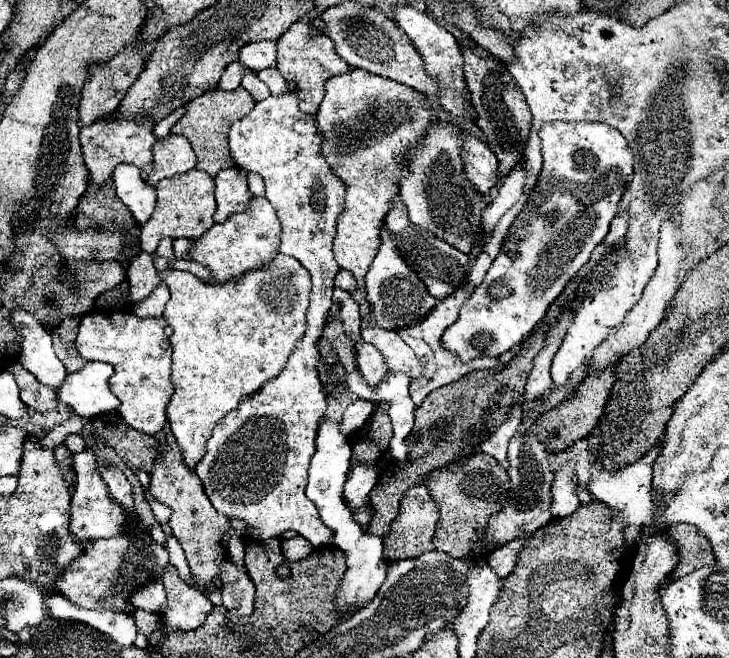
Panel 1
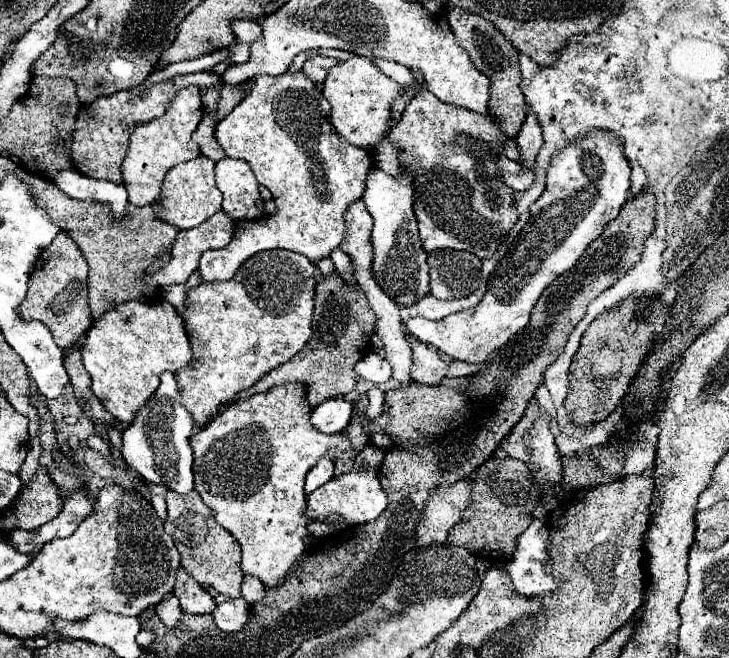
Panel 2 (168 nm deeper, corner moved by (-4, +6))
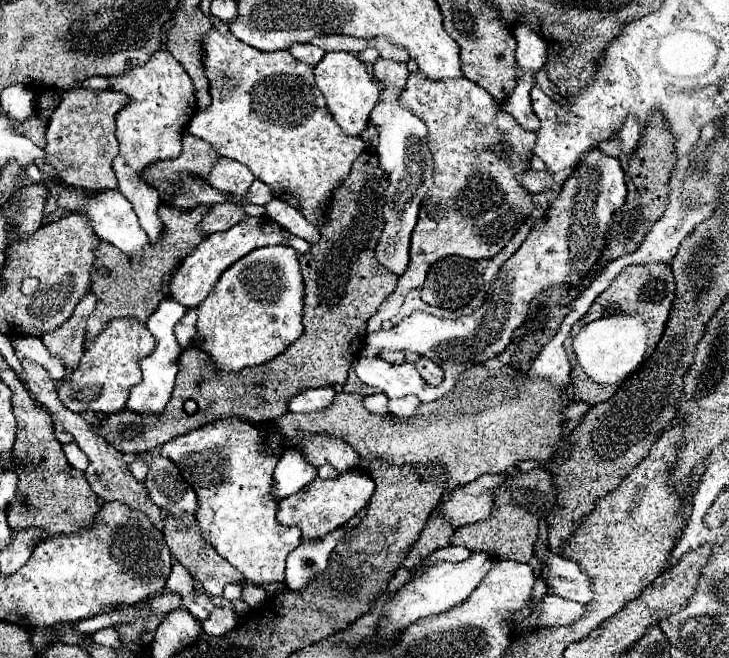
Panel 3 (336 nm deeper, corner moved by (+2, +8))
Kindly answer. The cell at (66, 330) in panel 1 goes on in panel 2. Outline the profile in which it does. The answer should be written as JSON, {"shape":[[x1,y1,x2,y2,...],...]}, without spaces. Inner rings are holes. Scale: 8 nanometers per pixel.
{"shape":[[58,232,54,242,44,248,36,260,36,266,30,274,28,292,18,306,18,314,22,320,40,320,48,326,54,342,60,348,70,348,78,338,92,326,92,314,88,308,88,264,74,244,74,240,66,232]]}

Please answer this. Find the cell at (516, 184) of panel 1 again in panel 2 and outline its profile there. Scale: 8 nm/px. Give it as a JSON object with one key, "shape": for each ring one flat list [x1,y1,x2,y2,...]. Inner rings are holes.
{"shape":[[532,112,526,114,526,120,516,136,516,142,518,142,518,148,520,148,520,154,522,154,522,160,520,164,524,168,532,168,534,160,536,160,536,154,542,146,542,128,538,126,538,120,534,118]]}

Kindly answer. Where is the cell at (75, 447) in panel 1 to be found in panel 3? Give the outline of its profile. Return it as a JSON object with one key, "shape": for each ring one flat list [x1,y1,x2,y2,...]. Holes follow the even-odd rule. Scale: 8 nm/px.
{"shape":[[68,442,68,444,64,444,64,454,66,454,68,462,70,462,76,470,86,470,86,466,88,466,88,458,86,458,86,454,78,448,76,442]]}

